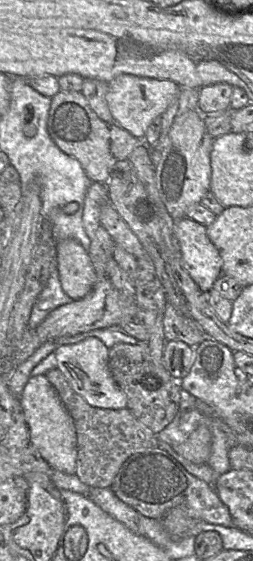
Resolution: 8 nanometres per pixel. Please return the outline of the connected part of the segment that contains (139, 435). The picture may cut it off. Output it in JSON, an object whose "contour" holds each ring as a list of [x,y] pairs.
{"contour":[[[58,368],[45,374],[74,421],[77,435],[76,475],[91,488],[110,487],[126,460],[133,454],[158,448],[156,435],[127,409],[102,409],[89,405],[70,386]]]}

